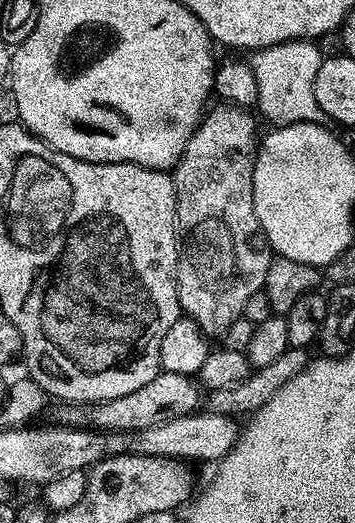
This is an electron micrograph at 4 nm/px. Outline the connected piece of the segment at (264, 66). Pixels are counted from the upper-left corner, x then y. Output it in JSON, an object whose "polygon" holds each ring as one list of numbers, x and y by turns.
{"polygon":[[290,40,275,46,256,49,249,60,249,67,257,84,256,107,262,116,280,127,299,122,324,125,328,117,317,104,315,82,317,70,323,61,323,53,314,41]]}

